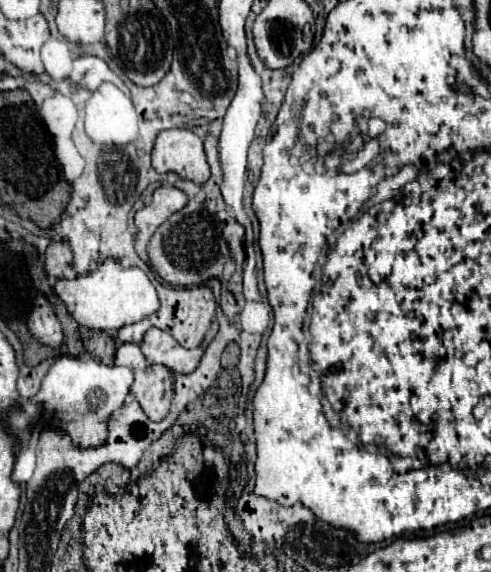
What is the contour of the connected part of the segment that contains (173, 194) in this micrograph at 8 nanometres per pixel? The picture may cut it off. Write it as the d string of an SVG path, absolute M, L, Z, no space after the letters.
M159 187L153 193L153 201L139 209L135 213L135 225L137 225L137 241L135 241L135 251L137 255L149 263L147 255L147 243L155 229L175 211L179 211L187 203L187 195L175 187Z

